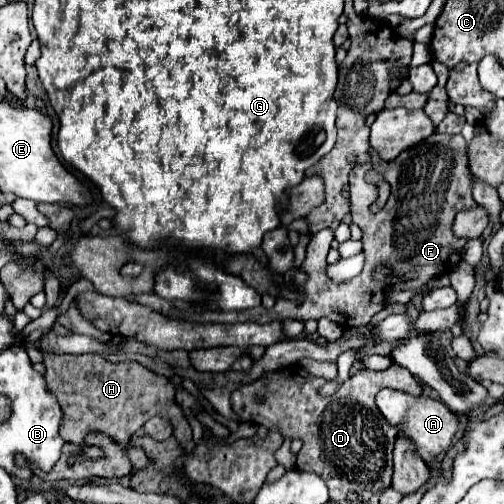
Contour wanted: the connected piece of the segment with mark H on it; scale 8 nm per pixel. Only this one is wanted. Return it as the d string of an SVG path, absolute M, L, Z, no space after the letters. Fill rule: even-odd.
M45 352L45 366L49 370L47 388L57 396L57 402L63 410L63 426L59 434L67 438L67 442L83 444L83 438L89 432L103 432L115 438L121 446L129 450L129 458L133 468L141 470L149 464L147 454L141 448L131 448L129 438L135 430L139 430L149 418L165 416L171 420L175 432L173 436L181 442L185 452L193 450L195 442L191 438L191 426L185 420L181 408L175 402L175 384L141 366L135 360L111 362L99 354L53 354Z

